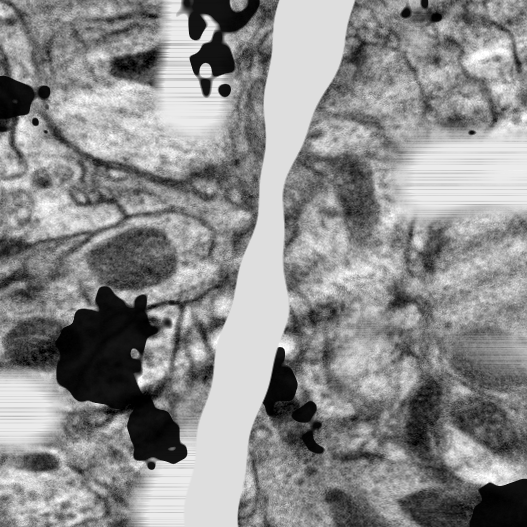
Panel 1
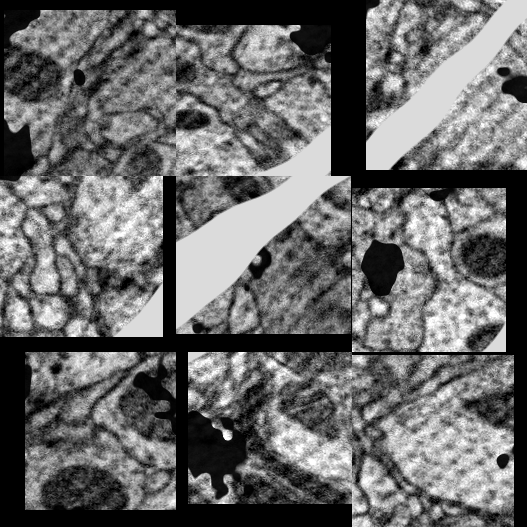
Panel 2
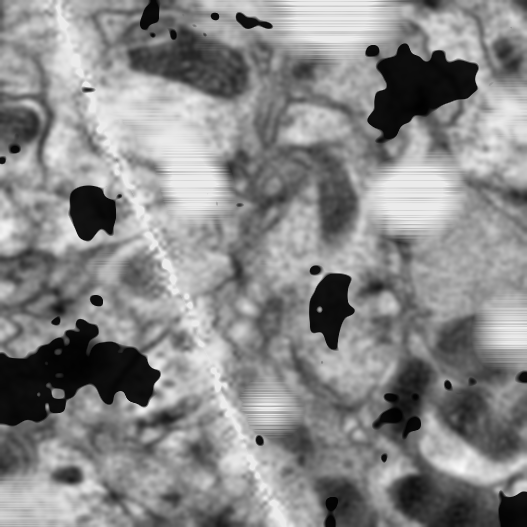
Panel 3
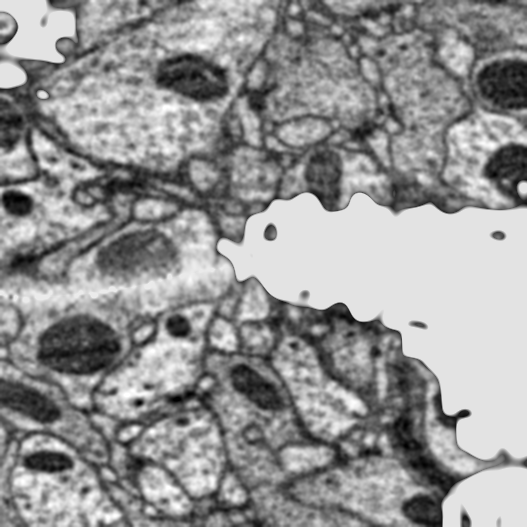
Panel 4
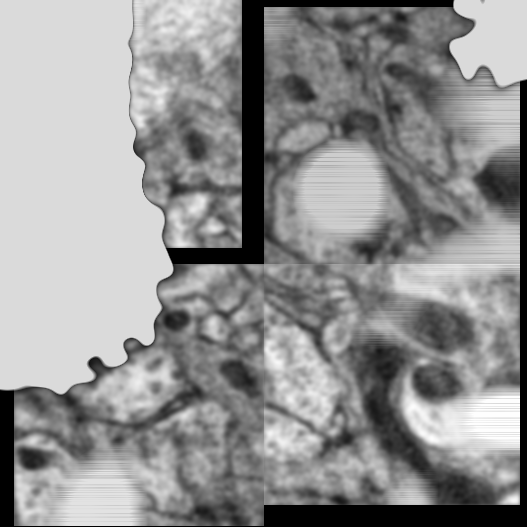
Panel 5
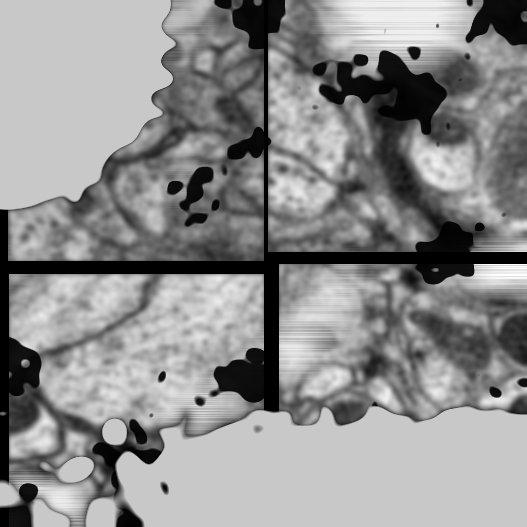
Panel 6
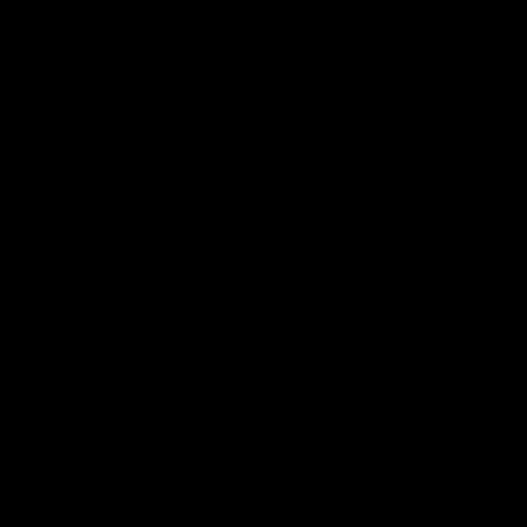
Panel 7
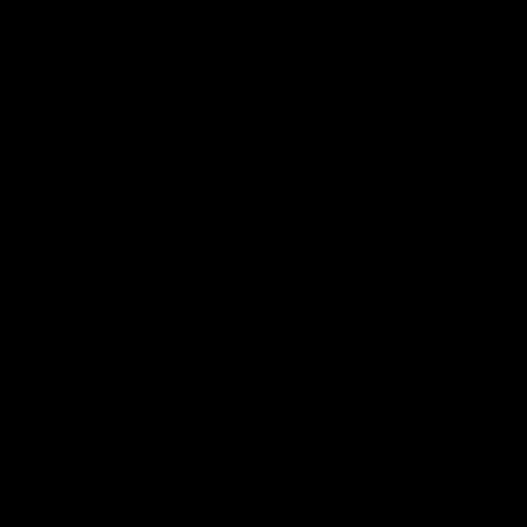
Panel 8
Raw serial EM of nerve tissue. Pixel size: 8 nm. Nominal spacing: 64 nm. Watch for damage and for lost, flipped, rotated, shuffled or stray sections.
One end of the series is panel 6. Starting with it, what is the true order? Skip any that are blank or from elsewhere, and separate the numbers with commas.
6, 5, 4, 2, 1, 3

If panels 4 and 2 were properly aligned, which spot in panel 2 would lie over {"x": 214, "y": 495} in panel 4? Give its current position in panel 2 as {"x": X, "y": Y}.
{"x": 226, "y": 326}

